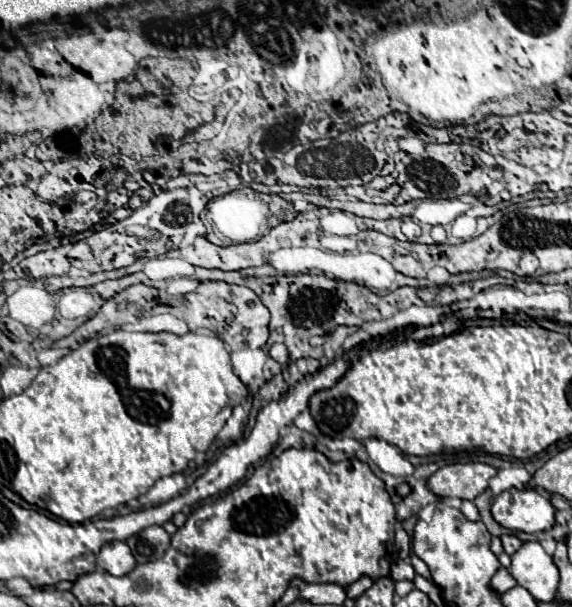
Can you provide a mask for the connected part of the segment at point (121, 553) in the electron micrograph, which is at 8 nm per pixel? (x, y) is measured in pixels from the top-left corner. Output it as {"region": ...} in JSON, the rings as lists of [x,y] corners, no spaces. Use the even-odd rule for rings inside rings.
{"region":[[[111,541],[101,547],[97,565],[111,575],[127,575],[135,567],[135,559],[123,541]]]}

